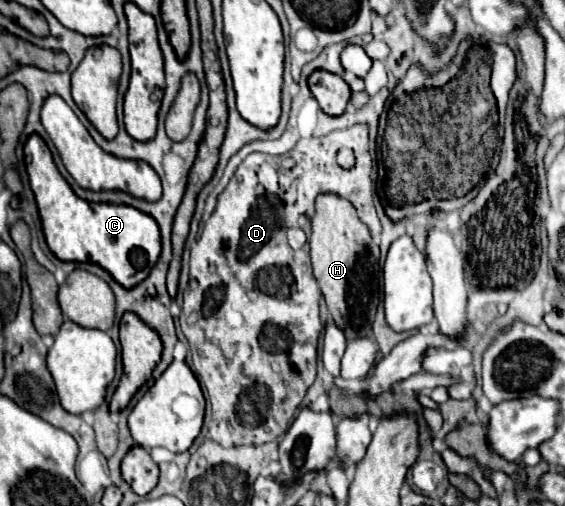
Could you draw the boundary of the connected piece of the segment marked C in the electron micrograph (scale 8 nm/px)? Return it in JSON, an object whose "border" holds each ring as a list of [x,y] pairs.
{"border":[[[30,135],[24,144],[26,171],[36,195],[42,231],[50,251],[60,261],[96,263],[124,289],[140,285],[158,263],[162,245],[160,229],[152,217],[126,205],[88,203],[80,199],[56,169],[50,149],[40,135]]]}

